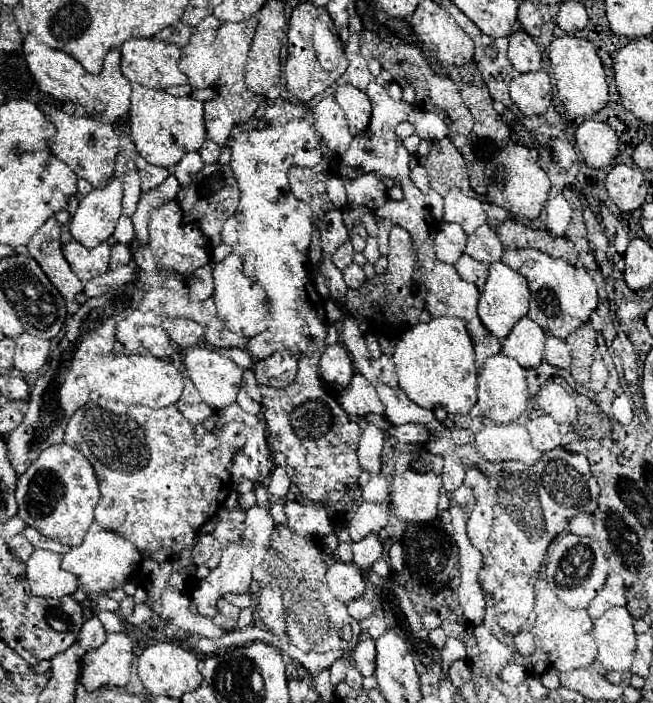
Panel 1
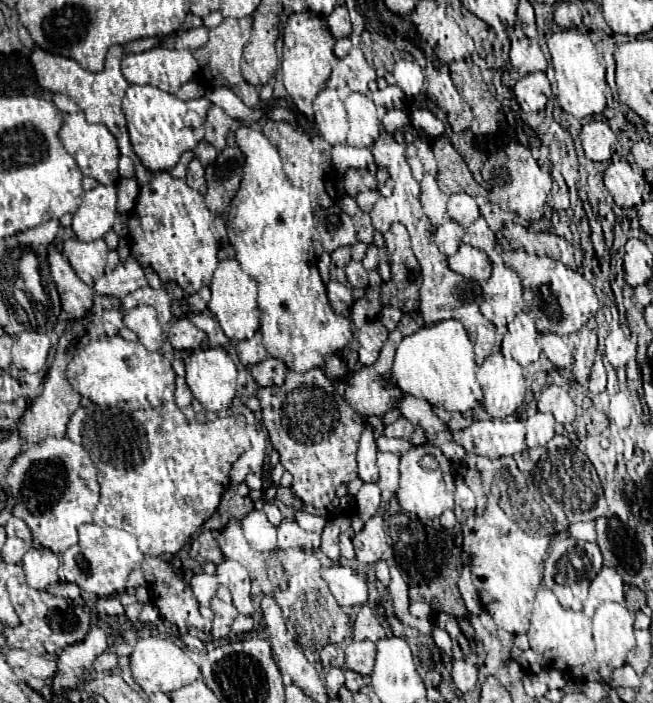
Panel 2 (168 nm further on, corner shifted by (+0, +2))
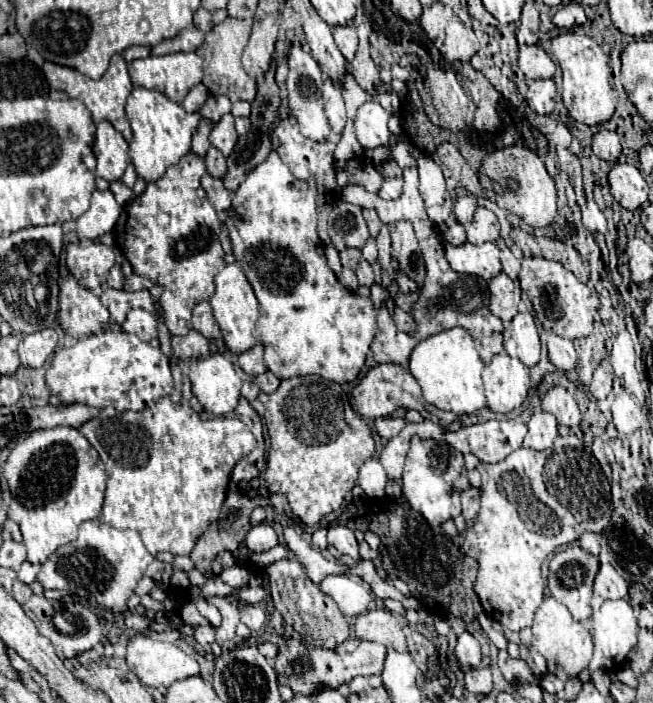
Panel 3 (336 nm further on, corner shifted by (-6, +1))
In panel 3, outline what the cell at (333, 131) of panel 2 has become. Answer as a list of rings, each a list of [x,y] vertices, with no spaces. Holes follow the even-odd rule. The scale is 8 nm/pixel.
[[[325,79],[325,83],[323,83],[323,101],[325,101],[325,115],[329,119],[331,129],[335,133],[341,133],[345,127],[345,121],[347,121],[345,103],[343,103],[341,91],[329,79]]]

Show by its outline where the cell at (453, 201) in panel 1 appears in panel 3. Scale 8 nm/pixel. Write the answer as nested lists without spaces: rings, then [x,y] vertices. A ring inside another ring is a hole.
[[[463,195],[455,201],[455,207],[453,207],[453,213],[457,217],[457,221],[461,225],[469,225],[471,219],[473,219],[473,213],[477,209],[477,199],[473,195]]]

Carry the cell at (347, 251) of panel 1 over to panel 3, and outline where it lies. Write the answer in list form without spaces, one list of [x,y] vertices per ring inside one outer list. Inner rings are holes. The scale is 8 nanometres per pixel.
[[[343,249],[341,251],[341,263],[343,263],[343,267],[357,269],[359,261],[361,261],[361,251],[359,249]]]

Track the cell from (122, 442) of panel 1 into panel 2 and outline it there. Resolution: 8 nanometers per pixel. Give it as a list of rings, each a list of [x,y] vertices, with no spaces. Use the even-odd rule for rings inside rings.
[[[175,400],[153,410],[113,412],[107,406],[89,404],[79,406],[67,424],[67,438],[81,444],[99,470],[99,504],[93,522],[99,526],[115,526],[133,534],[139,550],[147,556],[161,556],[163,552],[179,552],[193,532],[217,510],[225,484],[229,484],[229,470],[235,460],[249,448],[245,426],[235,416],[217,418],[213,422],[197,422],[191,406],[179,406]]]

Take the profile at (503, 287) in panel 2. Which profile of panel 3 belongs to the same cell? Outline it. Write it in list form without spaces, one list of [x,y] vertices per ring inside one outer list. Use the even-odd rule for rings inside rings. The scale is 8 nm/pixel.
[[[499,273],[489,281],[489,293],[491,293],[491,303],[489,309],[493,315],[497,315],[501,321],[511,321],[517,315],[517,305],[519,305],[519,291],[505,273]]]

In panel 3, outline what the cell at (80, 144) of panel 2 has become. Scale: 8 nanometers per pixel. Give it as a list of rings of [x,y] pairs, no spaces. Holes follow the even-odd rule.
[[[109,121],[97,123],[93,153],[97,157],[97,177],[107,181],[119,181],[129,165],[129,147],[119,131]]]

